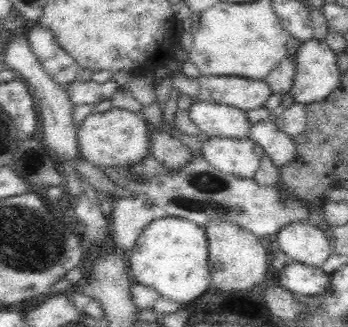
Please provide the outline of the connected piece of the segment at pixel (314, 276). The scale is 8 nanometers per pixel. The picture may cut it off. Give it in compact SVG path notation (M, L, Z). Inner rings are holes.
M292 261L278 272L278 282L282 288L298 296L314 296L325 294L331 283L331 275L322 271L321 267Z

